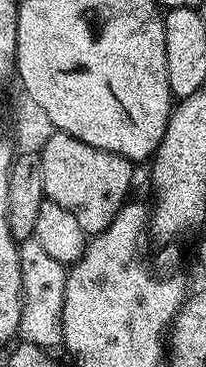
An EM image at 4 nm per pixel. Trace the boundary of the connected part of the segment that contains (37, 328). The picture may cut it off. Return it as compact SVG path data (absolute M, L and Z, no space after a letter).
M33 237L21 240L20 250L22 252L22 316L18 335L32 345L40 345L47 349L61 348L67 264L56 261L56 257L52 257L52 253L48 253L48 249L44 249L44 245L40 245L40 241Z

